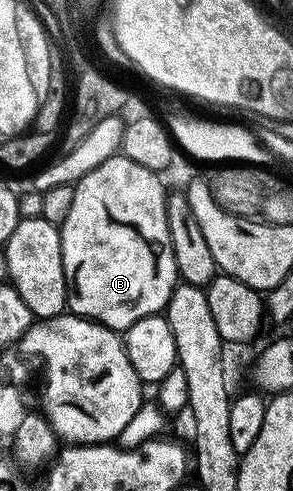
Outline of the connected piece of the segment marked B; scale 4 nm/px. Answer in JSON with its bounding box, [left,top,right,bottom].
[61,155,177,331]

